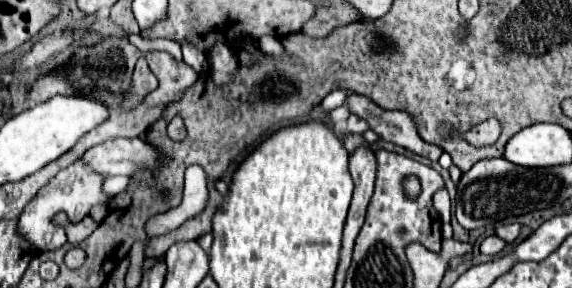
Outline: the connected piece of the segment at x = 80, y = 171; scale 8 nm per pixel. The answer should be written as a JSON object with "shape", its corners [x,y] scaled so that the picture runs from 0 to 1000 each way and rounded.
{"shape":[[[140,559],[122,573],[119,587],[105,594],[84,642],[77,642],[52,691],[49,719],[42,719],[42,733],[35,747],[35,774],[31,774],[35,816],[42,816],[42,830],[59,844],[59,858],[70,865],[70,872],[94,872],[94,865],[108,858],[115,844],[115,809],[112,809],[108,788],[91,774],[91,753],[98,740],[112,733],[126,774],[136,774],[157,740],[157,726],[164,712],[171,712],[171,705],[189,712],[189,677],[178,670],[178,635],[182,635],[182,615],[164,601],[164,594],[157,594]]]}

